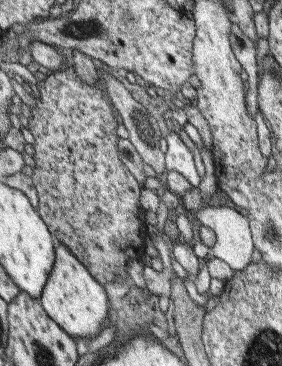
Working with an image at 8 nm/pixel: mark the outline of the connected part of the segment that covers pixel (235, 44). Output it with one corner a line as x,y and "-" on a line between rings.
233,22
230,28
228,39
232,48
234,57
238,60
241,68
249,79
250,86
250,111
254,115
258,111
257,106
257,68
256,68
256,42
248,39
239,27

